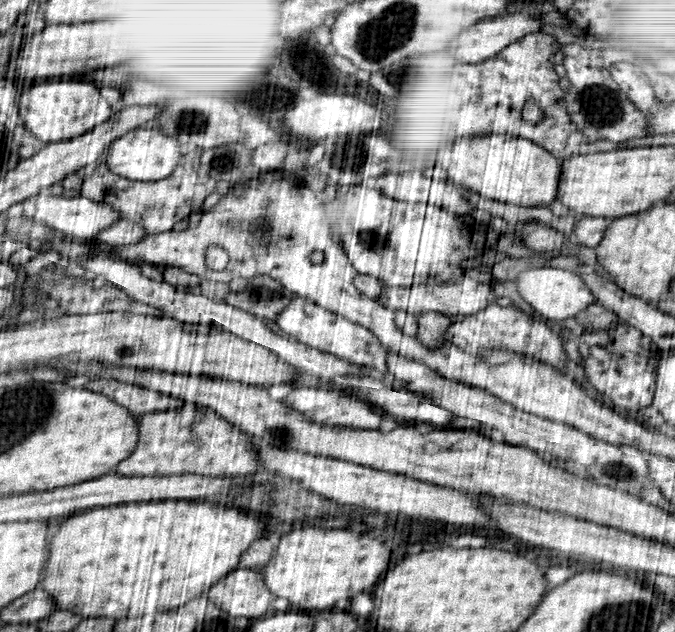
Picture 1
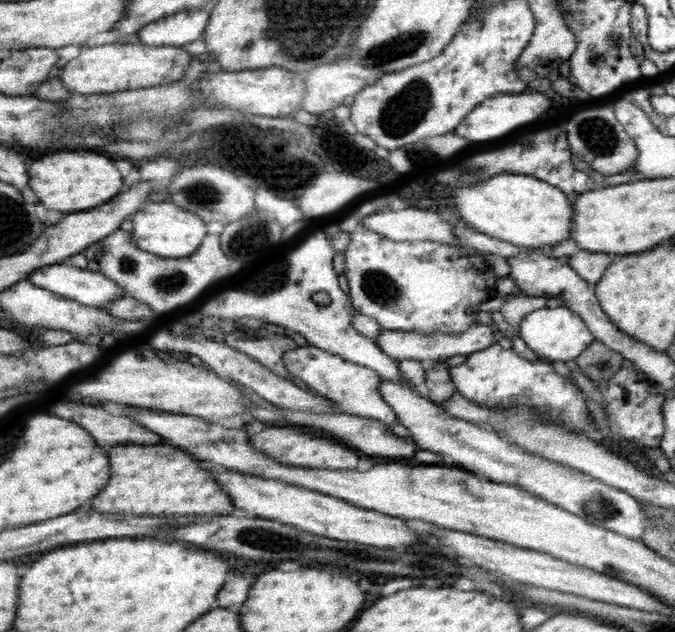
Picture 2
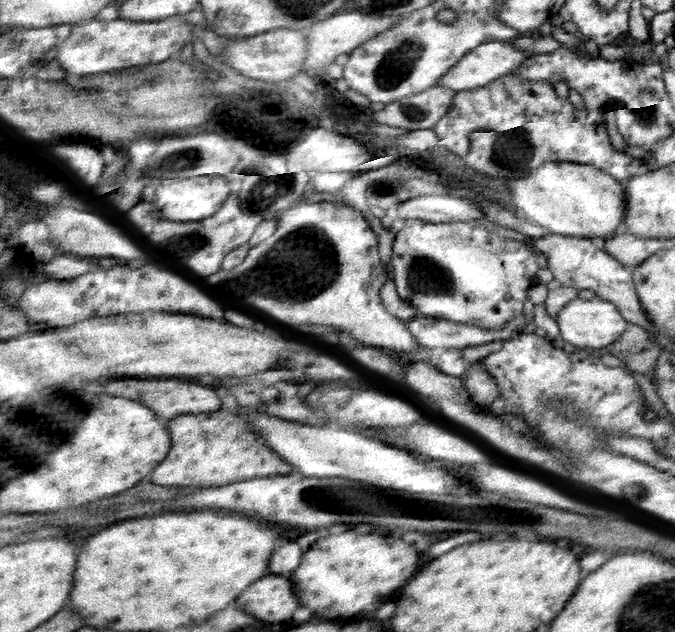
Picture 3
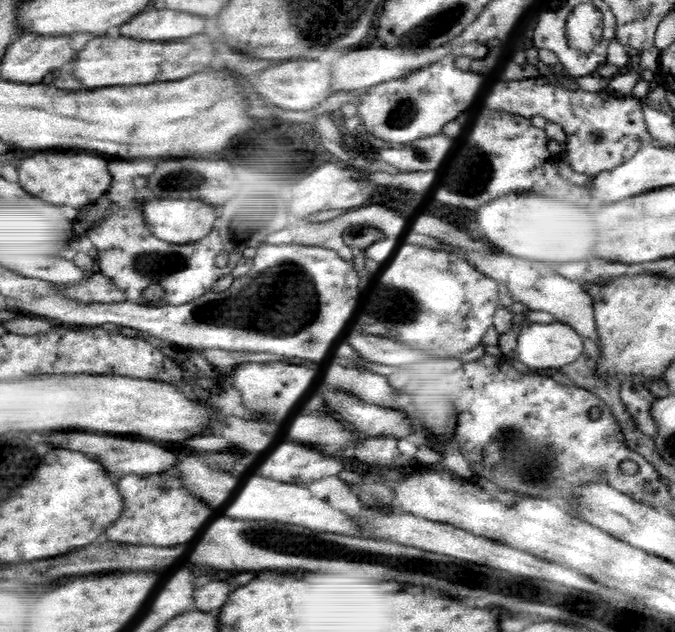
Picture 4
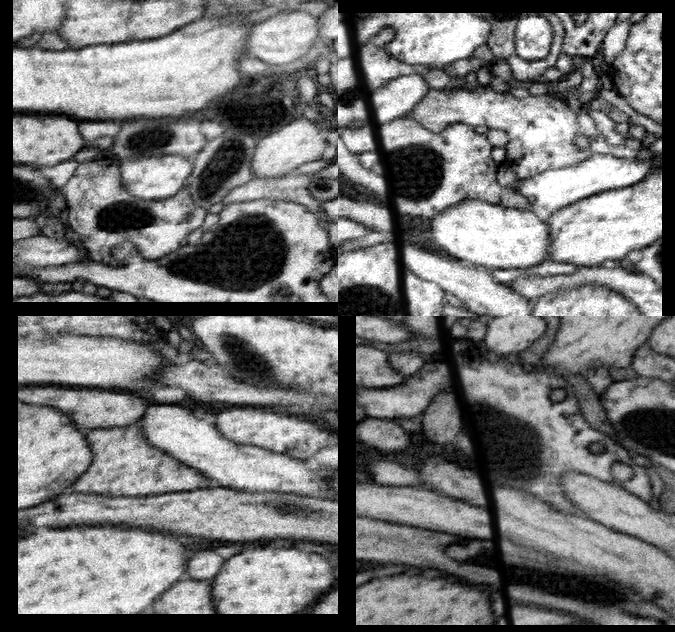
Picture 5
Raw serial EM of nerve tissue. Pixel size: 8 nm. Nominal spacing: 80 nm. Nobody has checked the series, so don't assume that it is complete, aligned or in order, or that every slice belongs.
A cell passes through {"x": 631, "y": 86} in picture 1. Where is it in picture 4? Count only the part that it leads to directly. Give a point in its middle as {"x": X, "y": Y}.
{"x": 653, "y": 168}

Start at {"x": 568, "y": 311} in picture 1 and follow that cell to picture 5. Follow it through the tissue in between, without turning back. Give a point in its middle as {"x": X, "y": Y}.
{"x": 512, "y": 331}

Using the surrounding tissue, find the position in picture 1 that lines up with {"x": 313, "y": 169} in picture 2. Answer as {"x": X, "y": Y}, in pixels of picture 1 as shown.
{"x": 293, "y": 93}

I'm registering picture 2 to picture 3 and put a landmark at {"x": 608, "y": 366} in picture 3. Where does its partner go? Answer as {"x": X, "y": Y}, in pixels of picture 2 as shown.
{"x": 570, "y": 380}

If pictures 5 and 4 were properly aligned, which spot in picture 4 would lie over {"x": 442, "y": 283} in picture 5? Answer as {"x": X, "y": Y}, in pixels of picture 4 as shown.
{"x": 500, "y": 280}

